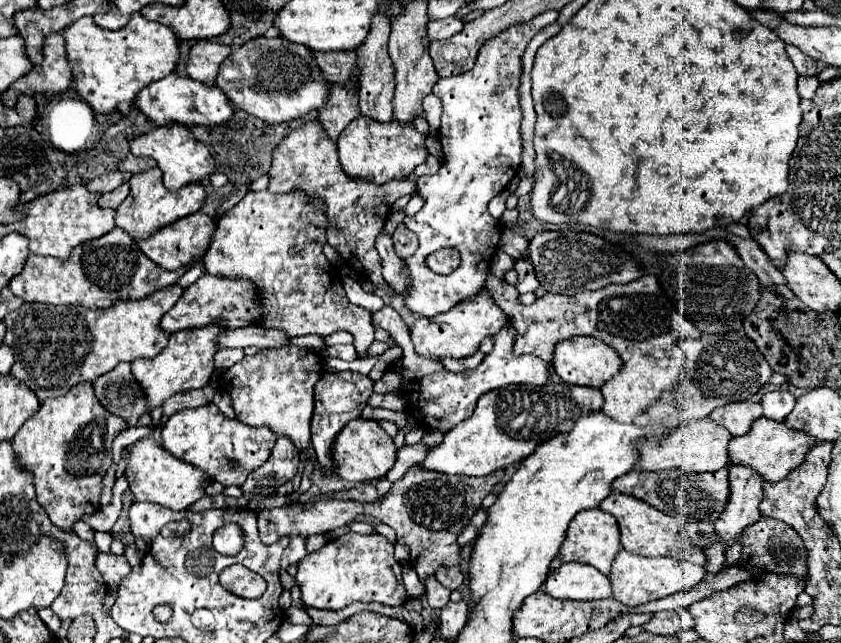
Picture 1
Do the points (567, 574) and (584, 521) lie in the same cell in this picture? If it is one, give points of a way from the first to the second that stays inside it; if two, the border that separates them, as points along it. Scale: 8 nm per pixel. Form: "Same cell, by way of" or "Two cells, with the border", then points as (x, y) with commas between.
Two cells, with the border (550, 571), (560, 568), (561, 564), (564, 564), (565, 562), (578, 562), (594, 566), (595, 568), (598, 568), (603, 574), (608, 575)

